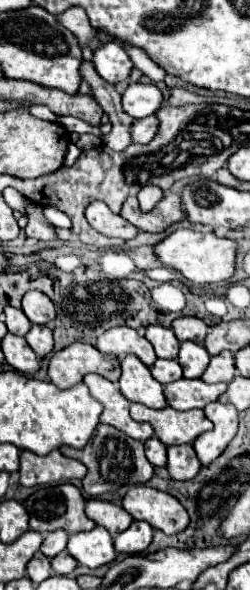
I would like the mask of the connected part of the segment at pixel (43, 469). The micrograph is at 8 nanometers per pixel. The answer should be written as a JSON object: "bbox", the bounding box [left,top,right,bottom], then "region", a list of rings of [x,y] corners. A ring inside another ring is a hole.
{"bbox":[19,450,87,486],"region":[[[27,450],[21,452],[21,468],[19,468],[19,482],[23,486],[39,486],[39,484],[51,484],[59,480],[73,480],[83,478],[87,474],[87,468],[73,458],[63,456],[59,450],[39,456],[31,454]]]}

